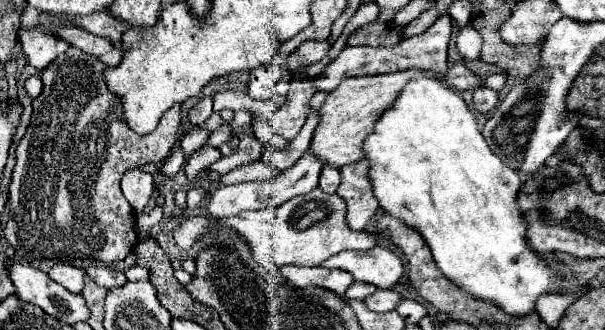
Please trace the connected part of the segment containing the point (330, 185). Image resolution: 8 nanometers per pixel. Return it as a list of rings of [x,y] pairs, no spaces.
[[[324,165],[320,173],[320,189],[326,193],[334,193],[340,185],[340,169],[332,165]]]

